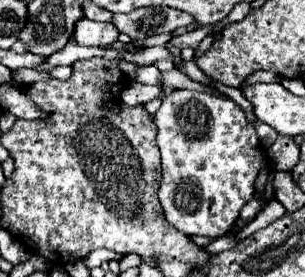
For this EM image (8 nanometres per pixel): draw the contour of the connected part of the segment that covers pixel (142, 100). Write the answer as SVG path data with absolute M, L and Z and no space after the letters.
M134 82L134 84L128 84L128 86L122 90L120 98L122 98L122 102L124 102L126 106L142 106L142 104L146 104L148 100L158 98L160 92L162 92L160 86L142 86L142 84L136 84L136 82Z

